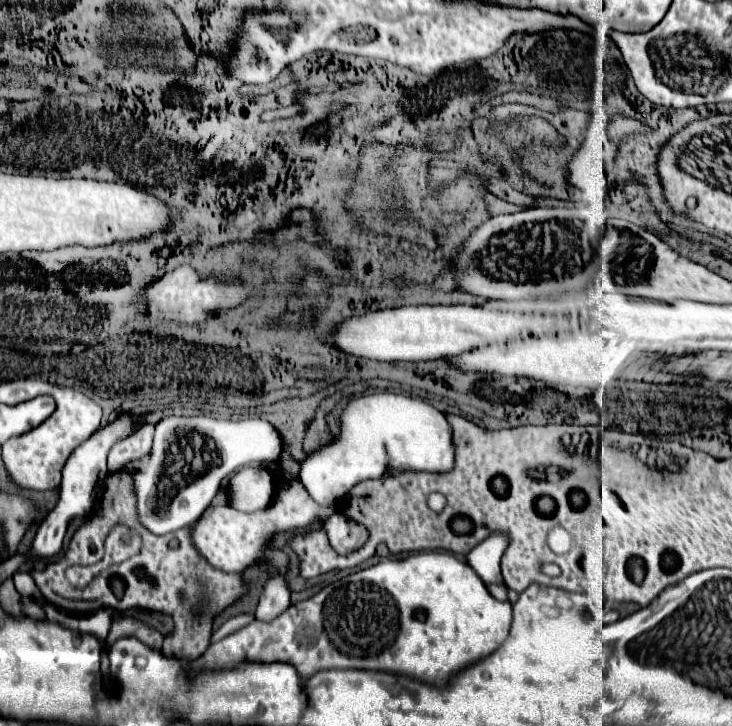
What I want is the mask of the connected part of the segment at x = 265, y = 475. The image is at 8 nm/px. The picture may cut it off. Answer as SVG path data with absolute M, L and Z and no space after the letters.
M247 465L229 479L231 507L239 511L265 509L273 499L273 475L265 467Z

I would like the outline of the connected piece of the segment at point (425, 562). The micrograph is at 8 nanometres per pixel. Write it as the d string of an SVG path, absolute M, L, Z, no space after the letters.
M425 551L425 553L415 553L407 559L383 559L377 565L369 567L369 569L361 569L349 577L343 577L341 581L335 581L327 587L323 587L317 595L313 595L307 601L301 601L297 605L289 605L289 609L285 613L281 613L279 617L275 617L273 621L259 621L255 619L253 623L249 623L247 627L227 635L225 639L213 643L199 659L193 661L191 671L199 671L199 669L231 669L237 667L241 661L287 661L291 665L297 667L301 677L309 677L321 669L379 669L379 671L389 671L389 673L399 673L399 675L407 675L425 683L433 683L433 685L445 685L453 673L461 671L465 665L471 665L479 659L483 659L485 655L489 655L491 651L495 651L507 637L509 633L509 625L511 625L511 603L503 603L497 601L485 587L485 583L481 581L481 577L465 563L461 561L457 555L453 553L445 553L445 551Z

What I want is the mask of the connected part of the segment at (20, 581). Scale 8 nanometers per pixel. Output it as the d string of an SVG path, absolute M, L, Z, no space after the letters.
M15 573L13 575L13 583L15 583L15 589L21 593L21 595L29 595L29 597L39 597L43 599L43 595L39 593L35 581L31 579L29 573Z

